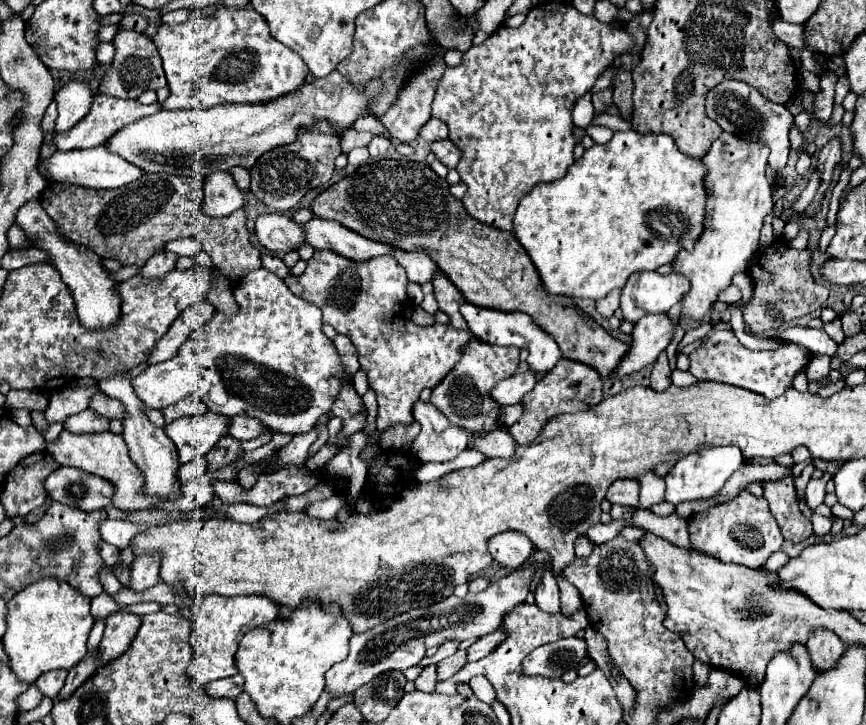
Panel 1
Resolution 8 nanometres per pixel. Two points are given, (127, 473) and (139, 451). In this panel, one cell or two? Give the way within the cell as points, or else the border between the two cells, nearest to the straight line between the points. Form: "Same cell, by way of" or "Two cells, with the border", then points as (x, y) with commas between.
Two cells, with the border (122, 436), (128, 444), (130, 459), (141, 471), (141, 476), (144, 480), (141, 494), (157, 497), (160, 501)

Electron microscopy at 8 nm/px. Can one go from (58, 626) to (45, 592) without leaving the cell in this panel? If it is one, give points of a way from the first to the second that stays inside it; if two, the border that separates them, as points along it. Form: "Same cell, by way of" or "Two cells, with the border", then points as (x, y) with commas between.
Same cell, by way of (54, 608)

